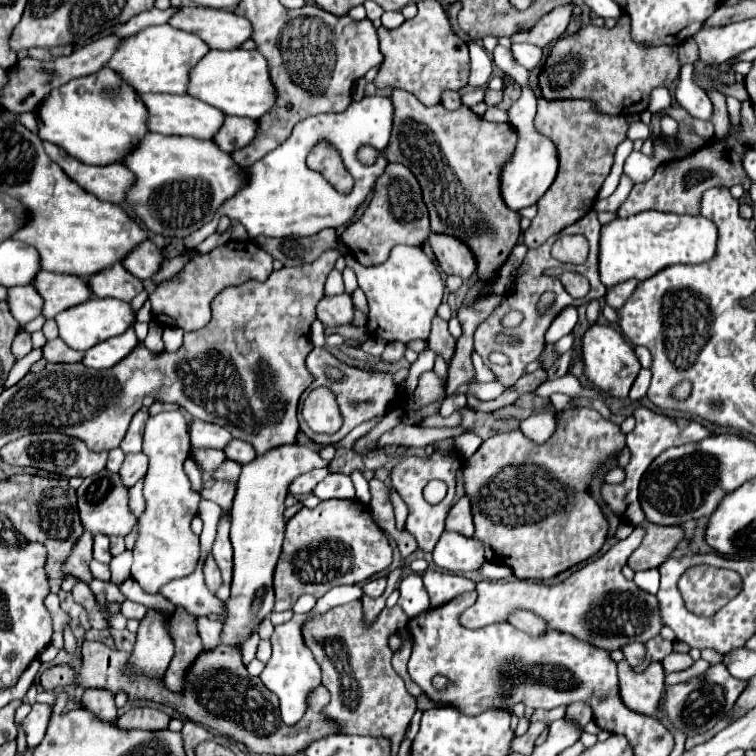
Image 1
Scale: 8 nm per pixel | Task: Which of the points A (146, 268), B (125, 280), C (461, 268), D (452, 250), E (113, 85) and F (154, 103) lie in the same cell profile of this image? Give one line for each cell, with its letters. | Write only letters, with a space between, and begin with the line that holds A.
A
B
C D
E
F

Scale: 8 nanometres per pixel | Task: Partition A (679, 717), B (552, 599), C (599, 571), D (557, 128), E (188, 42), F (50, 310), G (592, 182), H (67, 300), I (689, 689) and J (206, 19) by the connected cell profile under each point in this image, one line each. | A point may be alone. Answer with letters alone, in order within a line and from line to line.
A I
B C
D G
E
F H
J

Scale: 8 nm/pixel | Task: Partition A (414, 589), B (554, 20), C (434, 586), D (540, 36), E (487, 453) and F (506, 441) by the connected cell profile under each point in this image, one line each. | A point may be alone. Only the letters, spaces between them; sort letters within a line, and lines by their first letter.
A
B D
C
E F

